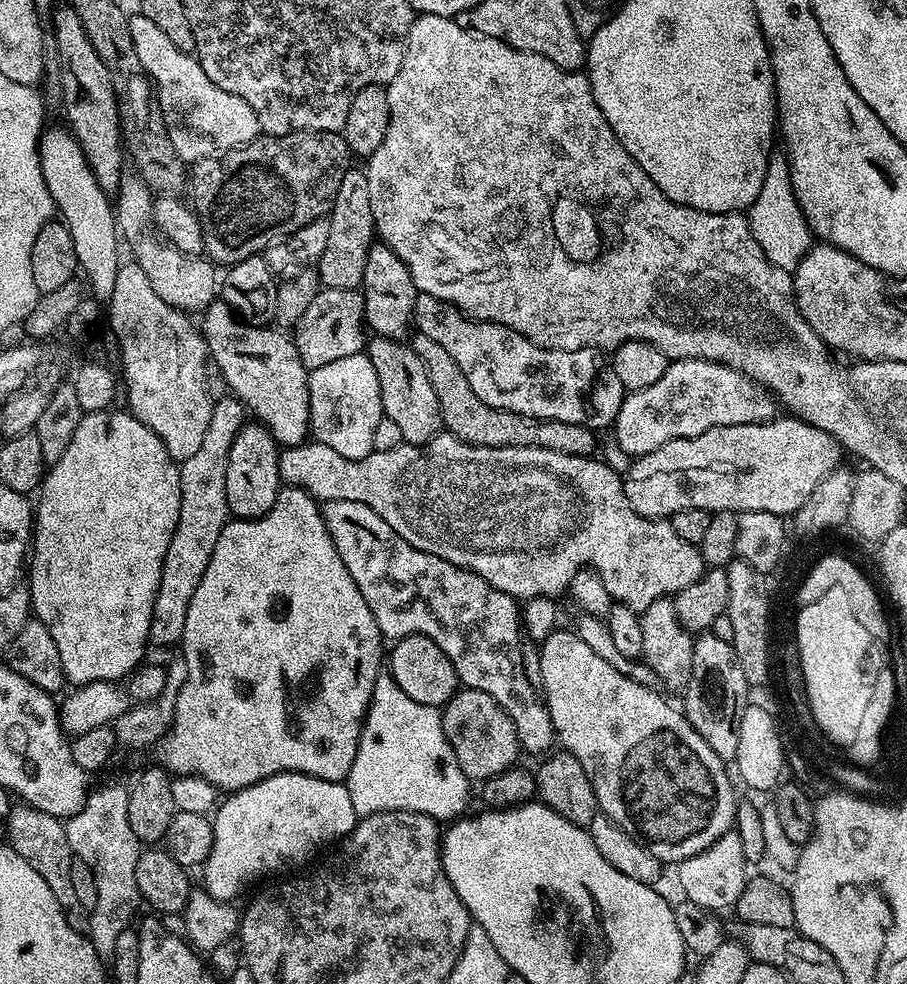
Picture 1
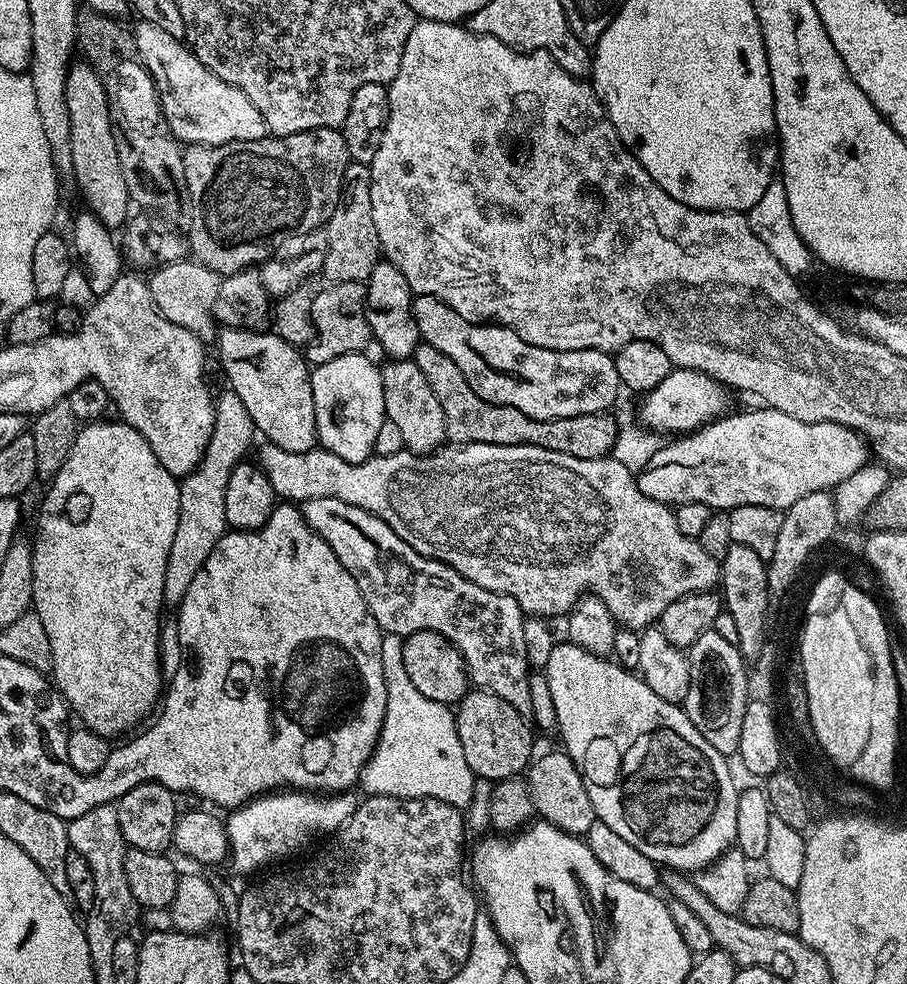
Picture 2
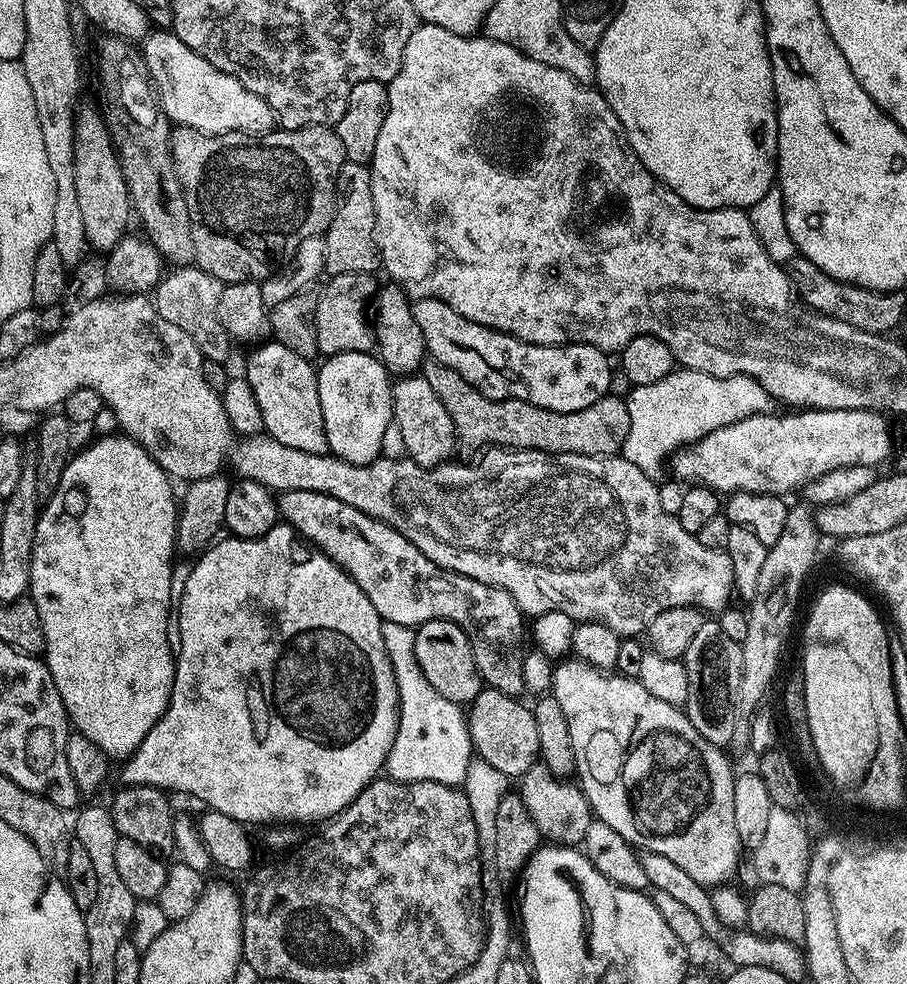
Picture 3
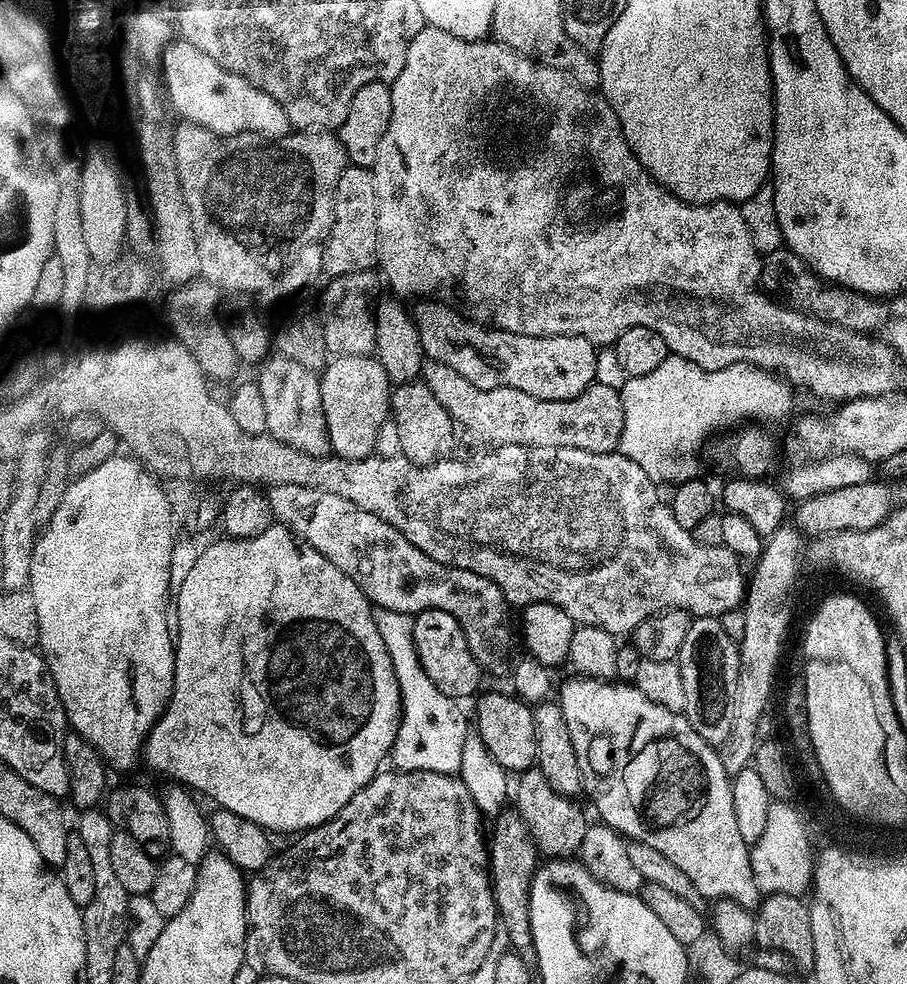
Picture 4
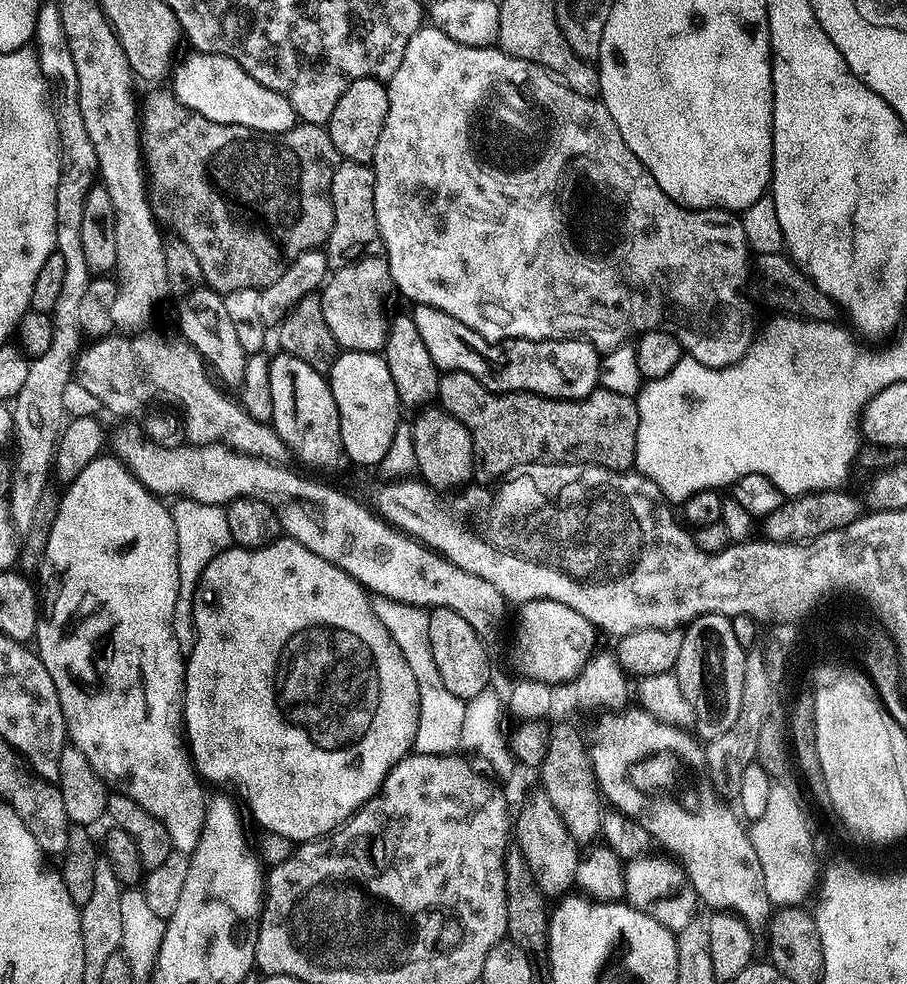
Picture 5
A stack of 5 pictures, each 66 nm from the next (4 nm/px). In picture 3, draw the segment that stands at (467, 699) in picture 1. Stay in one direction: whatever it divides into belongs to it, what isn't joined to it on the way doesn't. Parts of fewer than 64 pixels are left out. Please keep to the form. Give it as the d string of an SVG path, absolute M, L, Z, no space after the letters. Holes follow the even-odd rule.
M487 686L481 687L481 690L472 703L467 705L466 719L468 721L468 734L472 739L472 751L479 759L494 766L494 769L500 770L502 774L509 778L519 778L530 770L530 766L537 763L540 755L537 727L534 722L532 708L523 704L523 699L515 696L502 694L497 688Z

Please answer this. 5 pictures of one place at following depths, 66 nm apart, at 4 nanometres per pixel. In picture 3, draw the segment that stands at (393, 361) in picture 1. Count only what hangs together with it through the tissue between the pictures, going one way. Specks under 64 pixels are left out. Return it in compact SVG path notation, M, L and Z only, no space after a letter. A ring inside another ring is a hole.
M423 374L401 376L392 385L392 422L402 433L407 459L423 468L437 468L449 459L452 447L457 447L456 431L446 414L446 406L438 402L438 394L426 382Z

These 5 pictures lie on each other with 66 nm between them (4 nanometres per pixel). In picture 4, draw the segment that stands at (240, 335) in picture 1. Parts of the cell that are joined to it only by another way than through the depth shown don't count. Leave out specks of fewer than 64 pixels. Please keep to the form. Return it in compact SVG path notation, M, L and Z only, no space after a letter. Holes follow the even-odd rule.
M272 354L259 365L260 376L255 377L258 390L262 390L262 406L266 406L267 435L302 450L302 454L327 456L332 452L332 443L322 410L322 394L317 373L298 366L294 358Z

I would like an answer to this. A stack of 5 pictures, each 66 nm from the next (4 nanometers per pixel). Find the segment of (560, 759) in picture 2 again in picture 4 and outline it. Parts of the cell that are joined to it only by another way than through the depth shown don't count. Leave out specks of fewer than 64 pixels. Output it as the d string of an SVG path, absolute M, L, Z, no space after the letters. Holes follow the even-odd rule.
M533 766L527 772L519 773L517 780L520 781L514 784L514 806L519 809L522 818L526 818L526 826L530 826L537 849L543 855L545 852L548 858L575 857L582 846L582 838L586 838L589 817L584 817L583 810L575 804L576 800L571 795L554 790L538 767Z

